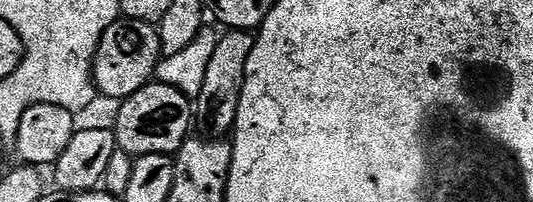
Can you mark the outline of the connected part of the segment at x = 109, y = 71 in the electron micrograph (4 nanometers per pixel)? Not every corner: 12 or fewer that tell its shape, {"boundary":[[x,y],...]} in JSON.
{"boundary":[[114,21],[91,65],[102,96],[131,97],[154,78],[159,31]]}

